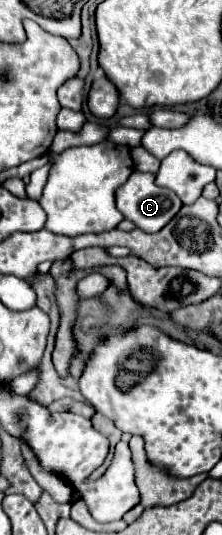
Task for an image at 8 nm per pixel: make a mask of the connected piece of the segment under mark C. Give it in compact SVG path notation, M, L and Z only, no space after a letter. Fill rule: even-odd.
M133 171L133 175L127 179L127 183L123 183L117 189L115 203L117 203L117 209L125 215L125 219L133 221L139 229L143 229L147 233L161 231L161 227L165 227L181 209L181 199L173 191L169 191L165 187L157 187L155 175L141 173L141 171Z

